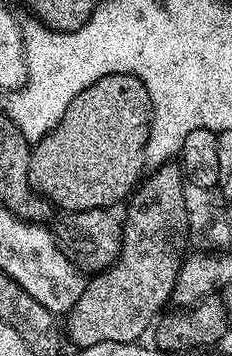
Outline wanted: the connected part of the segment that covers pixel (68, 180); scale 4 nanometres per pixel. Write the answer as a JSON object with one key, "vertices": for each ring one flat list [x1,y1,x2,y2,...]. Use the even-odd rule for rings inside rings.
{"vertices":[[113,73,104,75,104,79,96,79,92,87,80,91,72,103,68,103,68,111,64,111,64,119,48,131,30,150,30,166,28,179,35,191,42,194,51,206,68,213,92,211,93,209,113,210,114,205,121,206,130,194,138,188,146,164,146,144,150,130,152,115,152,99,148,99,148,87,140,83,138,77]]}

